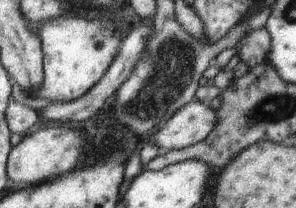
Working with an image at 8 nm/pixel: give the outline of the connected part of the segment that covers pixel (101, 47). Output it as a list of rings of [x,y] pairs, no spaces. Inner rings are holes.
[[[82,16],[48,20],[38,33],[44,49],[43,83],[27,94],[33,99],[44,98],[53,103],[72,101],[86,95],[104,77],[119,53],[118,44],[125,37],[116,32],[112,20],[86,20]]]

